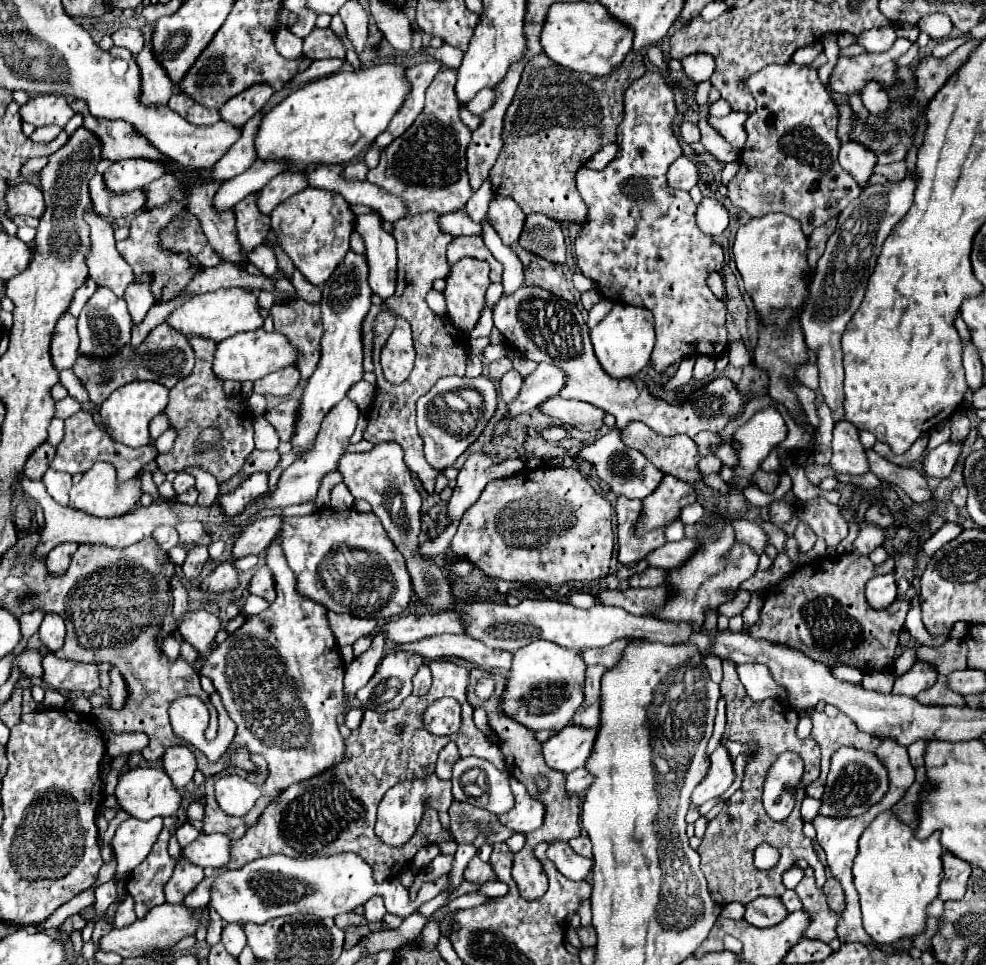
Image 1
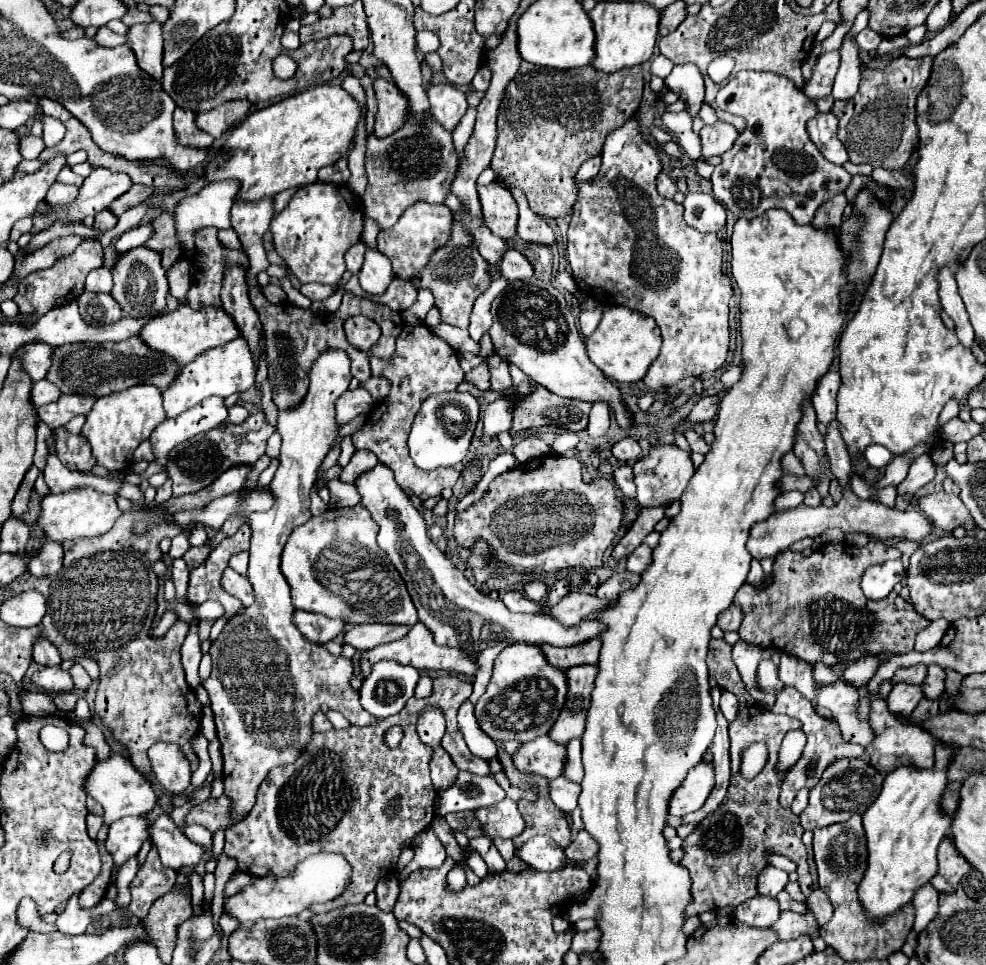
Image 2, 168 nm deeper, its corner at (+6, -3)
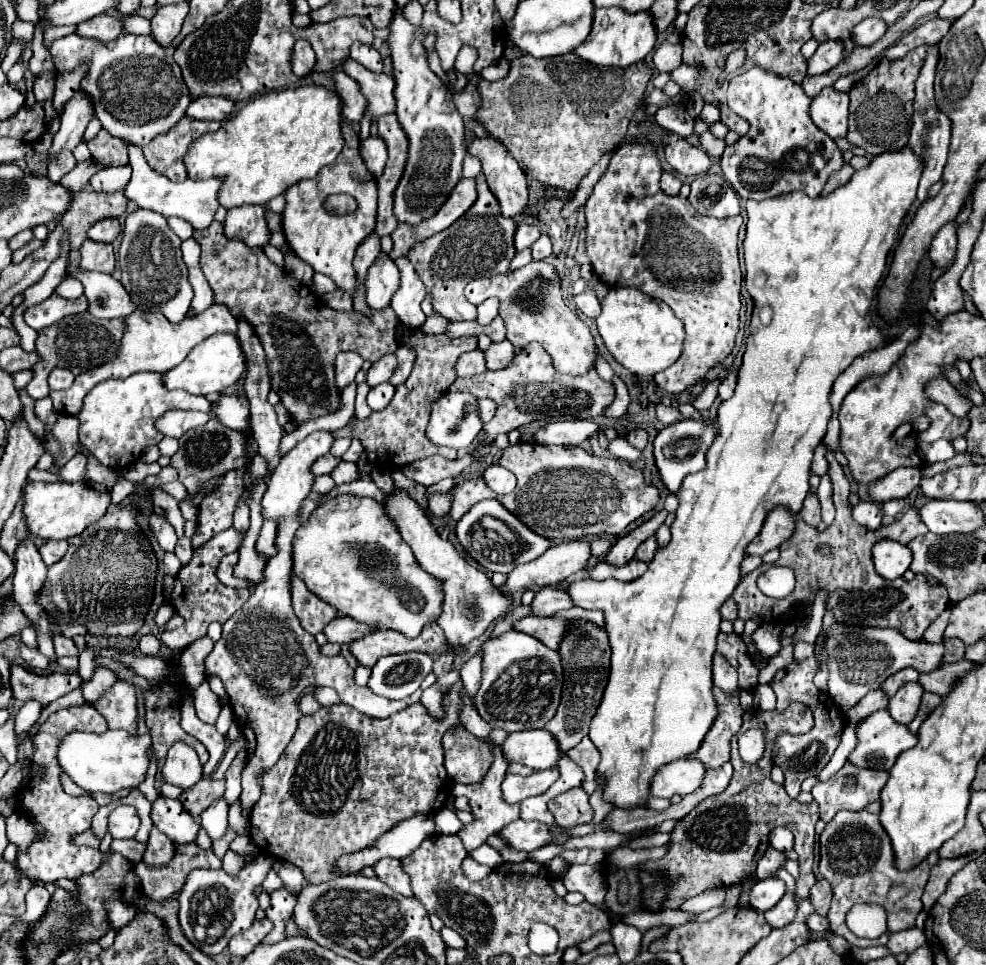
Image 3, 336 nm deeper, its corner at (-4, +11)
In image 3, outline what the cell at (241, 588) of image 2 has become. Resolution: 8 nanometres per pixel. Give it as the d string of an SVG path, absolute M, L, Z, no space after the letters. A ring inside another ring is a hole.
M228 554L220 560L220 566L218 566L218 572L216 576L220 578L222 584L226 586L232 586L232 588L248 588L252 590L254 586L250 584L250 580L242 580L238 576L234 576L234 564L238 562L238 554Z

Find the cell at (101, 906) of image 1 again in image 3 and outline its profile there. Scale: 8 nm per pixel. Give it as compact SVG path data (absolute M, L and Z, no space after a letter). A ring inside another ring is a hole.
M118 806L108 816L108 828L112 838L134 838L140 828L140 818L134 806Z

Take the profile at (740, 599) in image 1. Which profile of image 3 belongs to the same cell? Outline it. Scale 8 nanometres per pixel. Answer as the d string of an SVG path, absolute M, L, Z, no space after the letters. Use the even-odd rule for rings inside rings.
M728 598L728 600L724 602L724 606L722 606L722 618L724 618L724 620L730 620L730 622L738 620L738 604L736 604L732 598Z

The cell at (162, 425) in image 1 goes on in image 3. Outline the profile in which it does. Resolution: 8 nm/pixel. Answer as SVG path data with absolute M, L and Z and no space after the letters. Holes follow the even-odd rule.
M214 334L200 342L182 364L172 368L170 372L164 374L164 386L168 390L186 390L190 394L212 394L212 392L222 392L228 386L236 384L242 376L246 374L246 356L240 348L238 336L236 334Z

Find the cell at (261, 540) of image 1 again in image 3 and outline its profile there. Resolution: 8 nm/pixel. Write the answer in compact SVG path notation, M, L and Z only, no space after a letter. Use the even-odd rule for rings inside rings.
M234 528L220 532L218 536L214 536L214 540L208 540L204 546L196 548L192 554L192 560L180 568L178 576L174 578L174 592L172 598L166 600L174 606L174 610L184 618L184 624L178 626L176 630L164 630L160 640L170 648L170 650L182 650L186 646L190 646L196 638L206 636L206 628L210 626L210 622L220 622L224 624L250 596L248 590L240 590L240 588L230 588L230 586L222 586L222 582L216 576L216 568L218 568L218 560L222 560L222 556L230 554L230 552L238 552L238 548L242 546L242 536L244 532L238 532ZM182 600L186 600L188 608L192 610L182 610Z

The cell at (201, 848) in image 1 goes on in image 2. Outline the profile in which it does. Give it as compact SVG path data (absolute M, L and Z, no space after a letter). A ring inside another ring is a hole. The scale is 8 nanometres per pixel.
M162 814L156 822L152 822L150 840L158 848L164 866L172 870L180 870L180 868L192 870L204 854L200 846L190 842L184 836L184 832L178 826L174 826L170 814Z

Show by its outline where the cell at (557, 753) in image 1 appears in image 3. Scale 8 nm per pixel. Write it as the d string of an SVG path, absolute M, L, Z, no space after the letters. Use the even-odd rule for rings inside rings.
M542 728L534 732L508 734L506 742L502 744L502 752L506 754L508 762L526 764L532 770L554 768L562 758L562 752L558 752L558 740L554 740L554 736Z

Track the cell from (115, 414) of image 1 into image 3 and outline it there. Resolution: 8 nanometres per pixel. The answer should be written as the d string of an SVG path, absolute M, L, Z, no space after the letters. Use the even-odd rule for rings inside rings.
M138 372L126 380L106 380L98 384L86 398L78 414L80 418L80 444L84 444L106 468L122 470L138 460L146 446L162 440L154 422L166 410L202 410L210 412L210 402L204 396L194 396L182 390L168 390L162 384L160 372Z

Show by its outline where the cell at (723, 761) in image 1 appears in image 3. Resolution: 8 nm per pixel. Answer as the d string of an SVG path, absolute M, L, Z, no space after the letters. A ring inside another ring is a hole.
M684 758L672 764L666 764L658 770L652 780L652 796L672 798L686 796L702 786L702 776L706 774L706 766L700 760Z

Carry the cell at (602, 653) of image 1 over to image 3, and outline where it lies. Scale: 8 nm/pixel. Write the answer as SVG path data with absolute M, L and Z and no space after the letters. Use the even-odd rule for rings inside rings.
M528 616L528 618L522 618L516 624L516 630L526 632L526 634L538 638L548 648L556 650L558 644L562 642L562 636L566 636L566 632L570 630L570 626L572 626L572 622L570 620L562 620L562 618Z

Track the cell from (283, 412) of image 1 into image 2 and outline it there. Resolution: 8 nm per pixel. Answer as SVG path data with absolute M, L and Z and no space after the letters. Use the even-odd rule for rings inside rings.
M260 412L260 414L248 416L238 426L224 424L220 428L198 434L194 438L178 444L176 448L170 450L168 462L166 462L166 474L172 480L174 496L182 496L188 492L196 492L204 486L210 486L222 472L226 472L232 466L240 466L240 464L252 466L264 454L266 442L272 436L272 432L274 432L274 428L264 422L264 414Z

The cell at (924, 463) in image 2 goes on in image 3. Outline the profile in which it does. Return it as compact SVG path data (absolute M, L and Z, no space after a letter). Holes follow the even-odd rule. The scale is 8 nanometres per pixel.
M912 466L912 468L896 468L884 478L880 478L872 488L870 496L876 502L886 502L890 498L906 498L912 490L918 488L922 480L924 466Z

